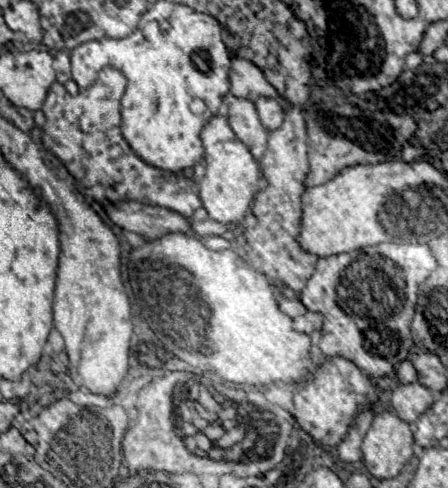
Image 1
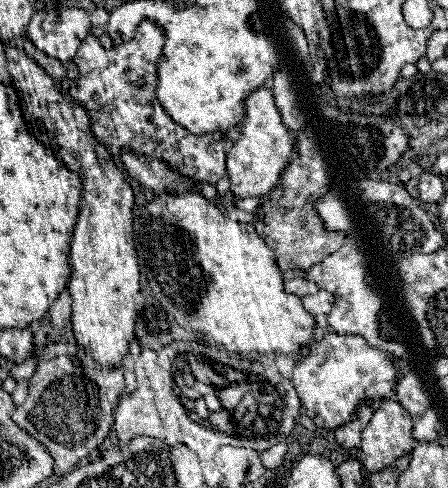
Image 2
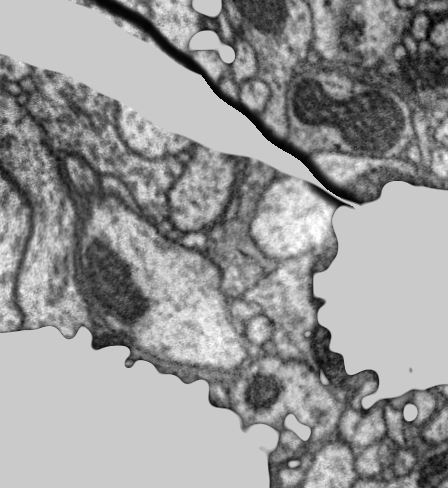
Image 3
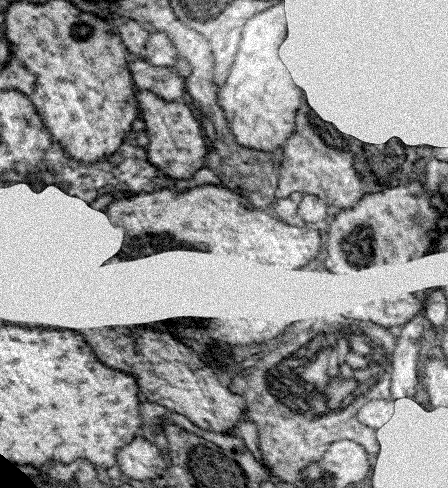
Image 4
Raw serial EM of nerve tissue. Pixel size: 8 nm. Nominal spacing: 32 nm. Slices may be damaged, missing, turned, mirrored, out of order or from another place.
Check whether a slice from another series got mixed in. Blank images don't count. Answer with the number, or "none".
none

